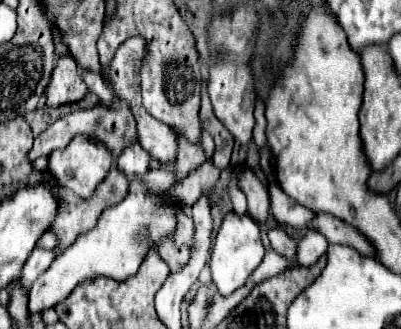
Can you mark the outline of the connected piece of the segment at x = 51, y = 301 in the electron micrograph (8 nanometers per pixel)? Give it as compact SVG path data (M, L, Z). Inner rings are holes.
M174 131L174 135L178 141L176 159L172 163L160 165L158 169L150 169L146 175L136 175L130 181L128 195L124 197L124 201L106 207L96 227L82 233L70 247L66 247L66 251L62 251L54 259L50 269L34 281L32 289L28 291L30 313L38 313L58 305L74 291L76 285L80 285L86 279L94 277L110 277L116 281L128 279L140 269L150 247L158 247L162 239L170 239L174 235L178 199L170 197L170 191L194 169L206 163L206 153L200 143L190 143L180 131Z

